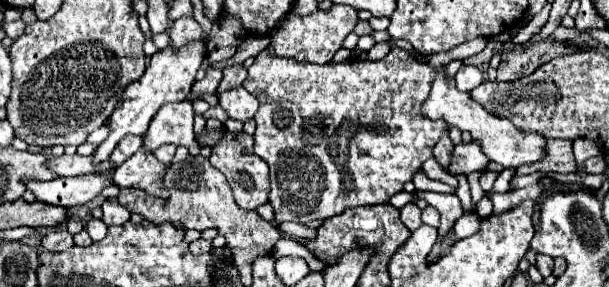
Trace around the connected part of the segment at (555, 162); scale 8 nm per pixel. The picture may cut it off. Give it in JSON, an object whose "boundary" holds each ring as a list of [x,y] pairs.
{"boundary":[[[548,138],[548,154],[544,156],[544,160],[530,164],[530,166],[520,166],[516,168],[516,174],[532,174],[536,170],[554,170],[554,172],[576,172],[578,164],[576,158],[572,154],[572,142],[564,142],[564,140],[552,140]]]}

